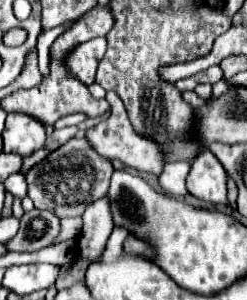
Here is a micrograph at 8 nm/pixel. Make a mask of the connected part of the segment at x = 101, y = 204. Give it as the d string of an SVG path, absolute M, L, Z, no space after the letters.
M103 197L91 203L83 213L83 229L77 237L77 253L87 261L99 259L99 255L105 251L111 231L111 213L107 211L107 199Z

